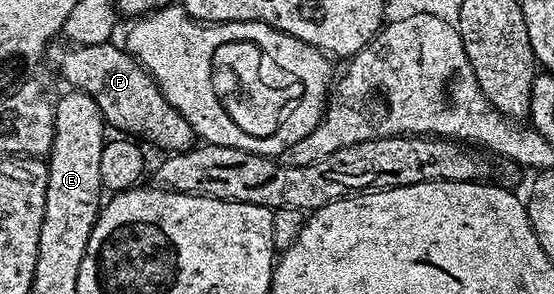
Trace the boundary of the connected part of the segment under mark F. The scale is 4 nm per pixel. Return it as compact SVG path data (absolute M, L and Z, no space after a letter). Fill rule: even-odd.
M53 41L48 44L45 59L59 68L60 75L68 82L67 85L70 88L83 91L97 101L104 122L110 128L113 126L121 130L118 132L129 135L141 135L165 149L164 152L167 153L185 151L190 148L194 144L195 134L188 125L187 119L179 111L173 109L148 72L122 46L117 47L113 44L114 42L108 41L94 43L91 46L78 44L68 48L64 42Z

